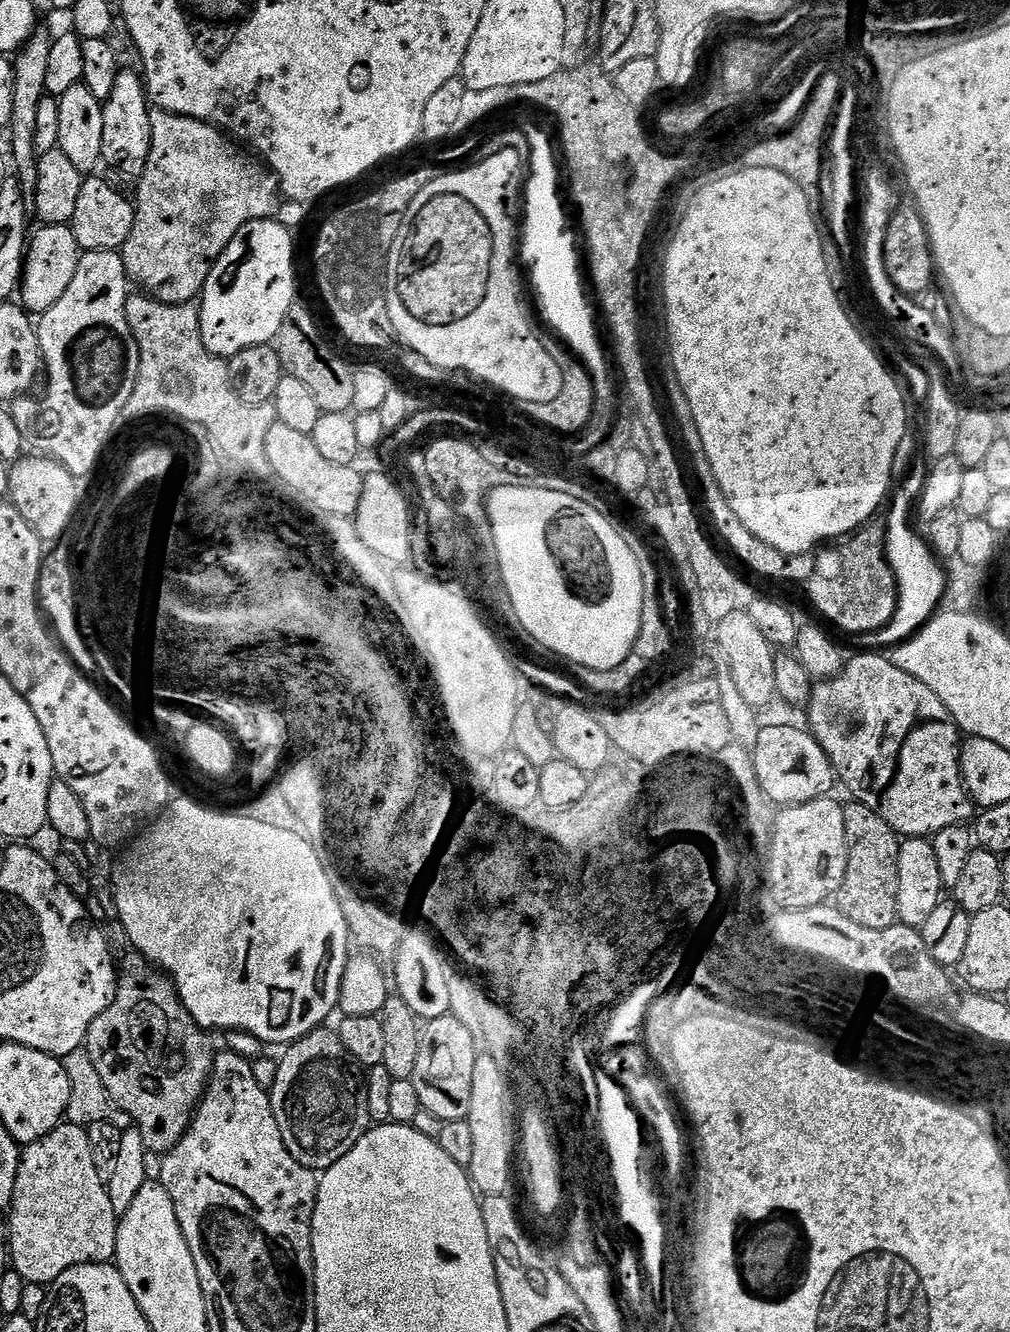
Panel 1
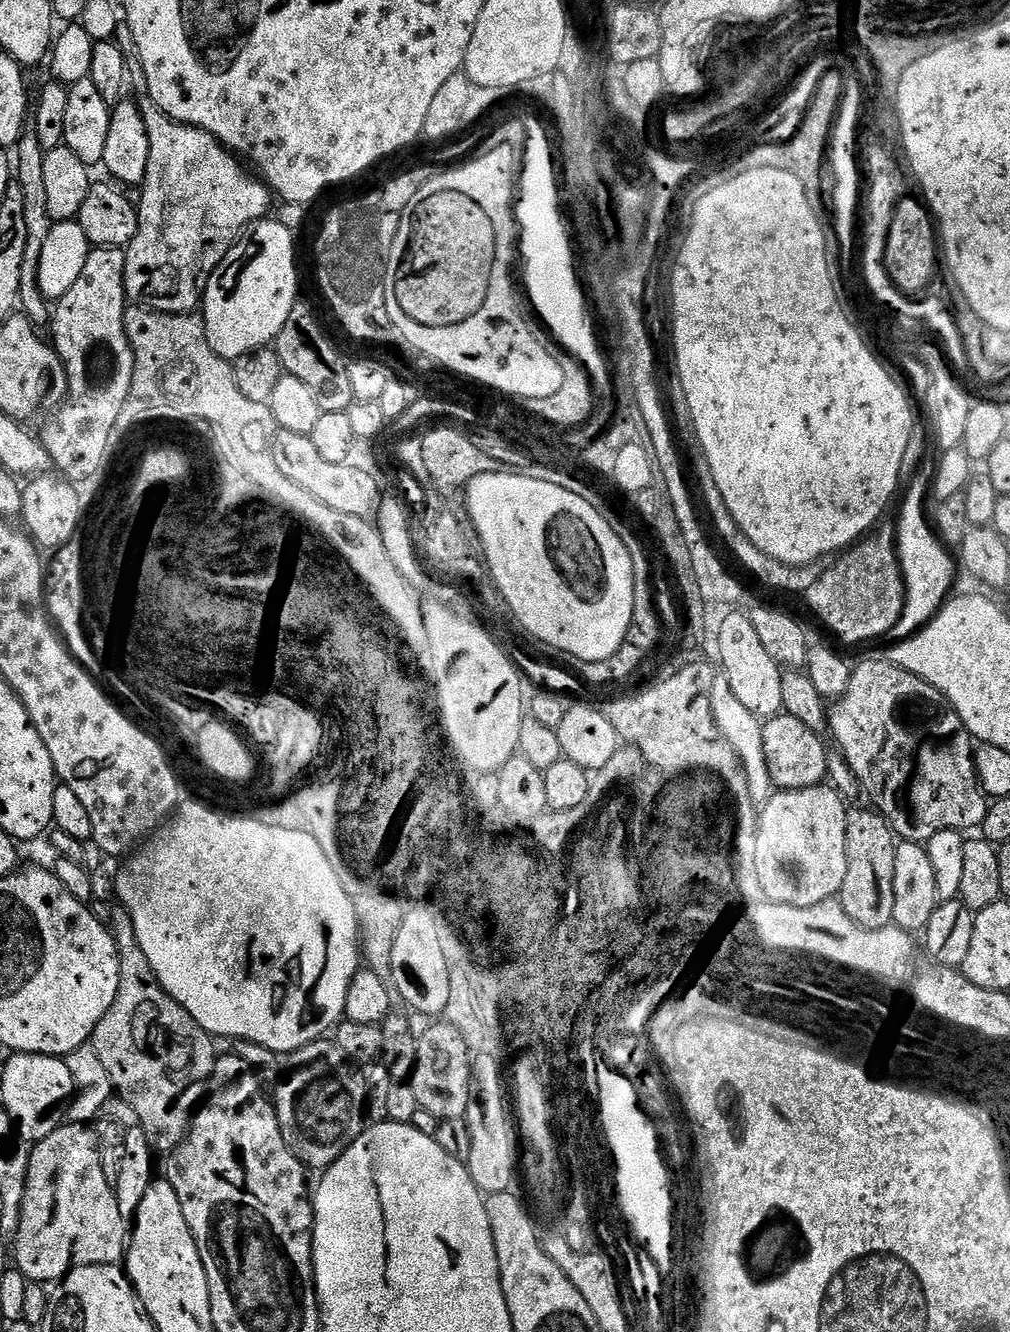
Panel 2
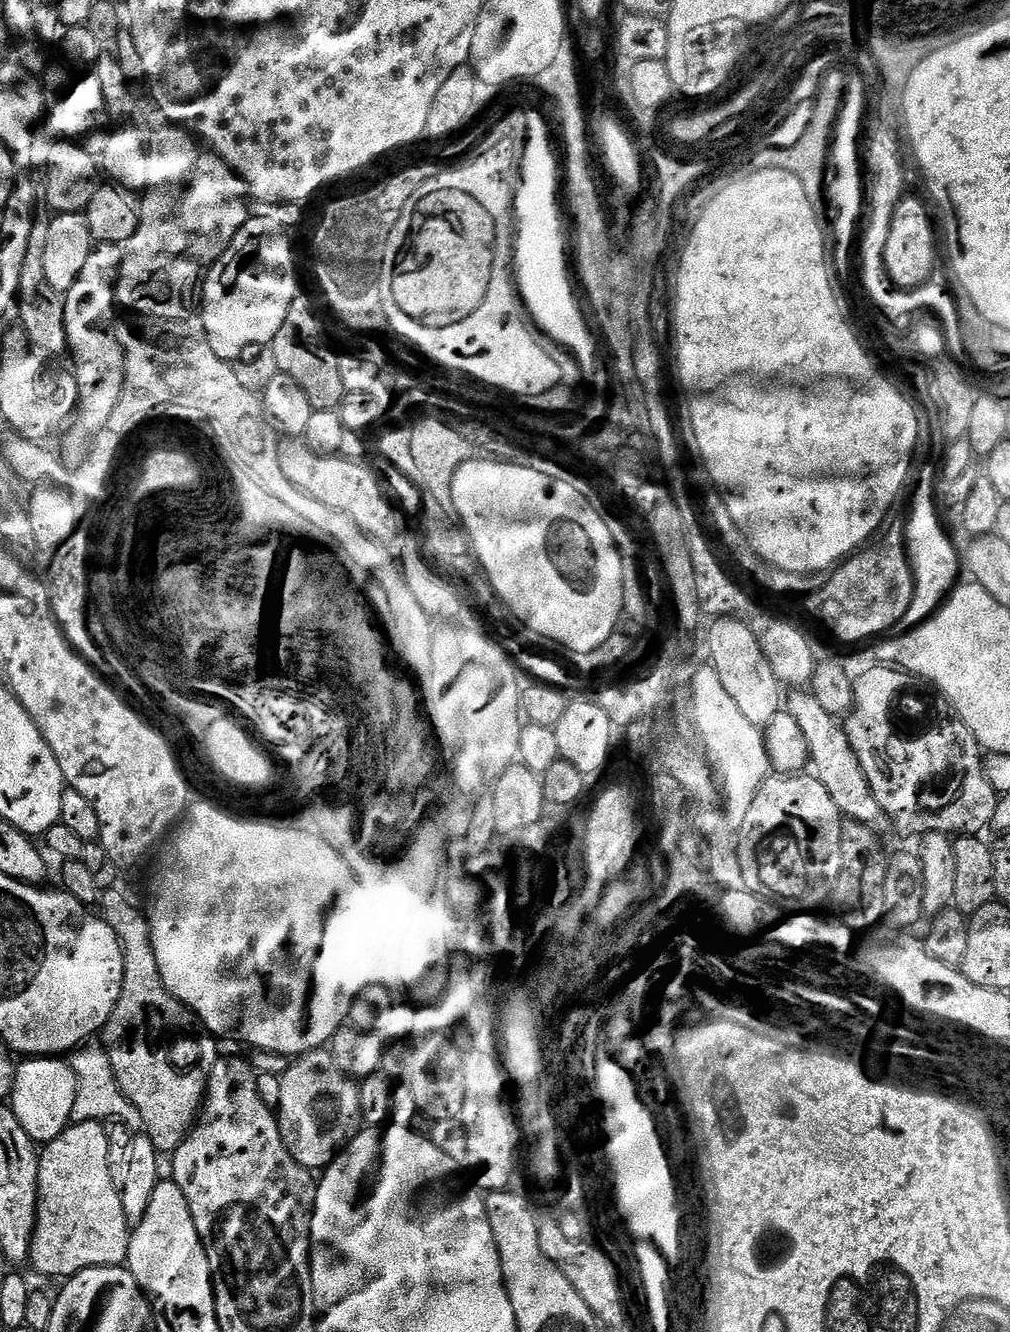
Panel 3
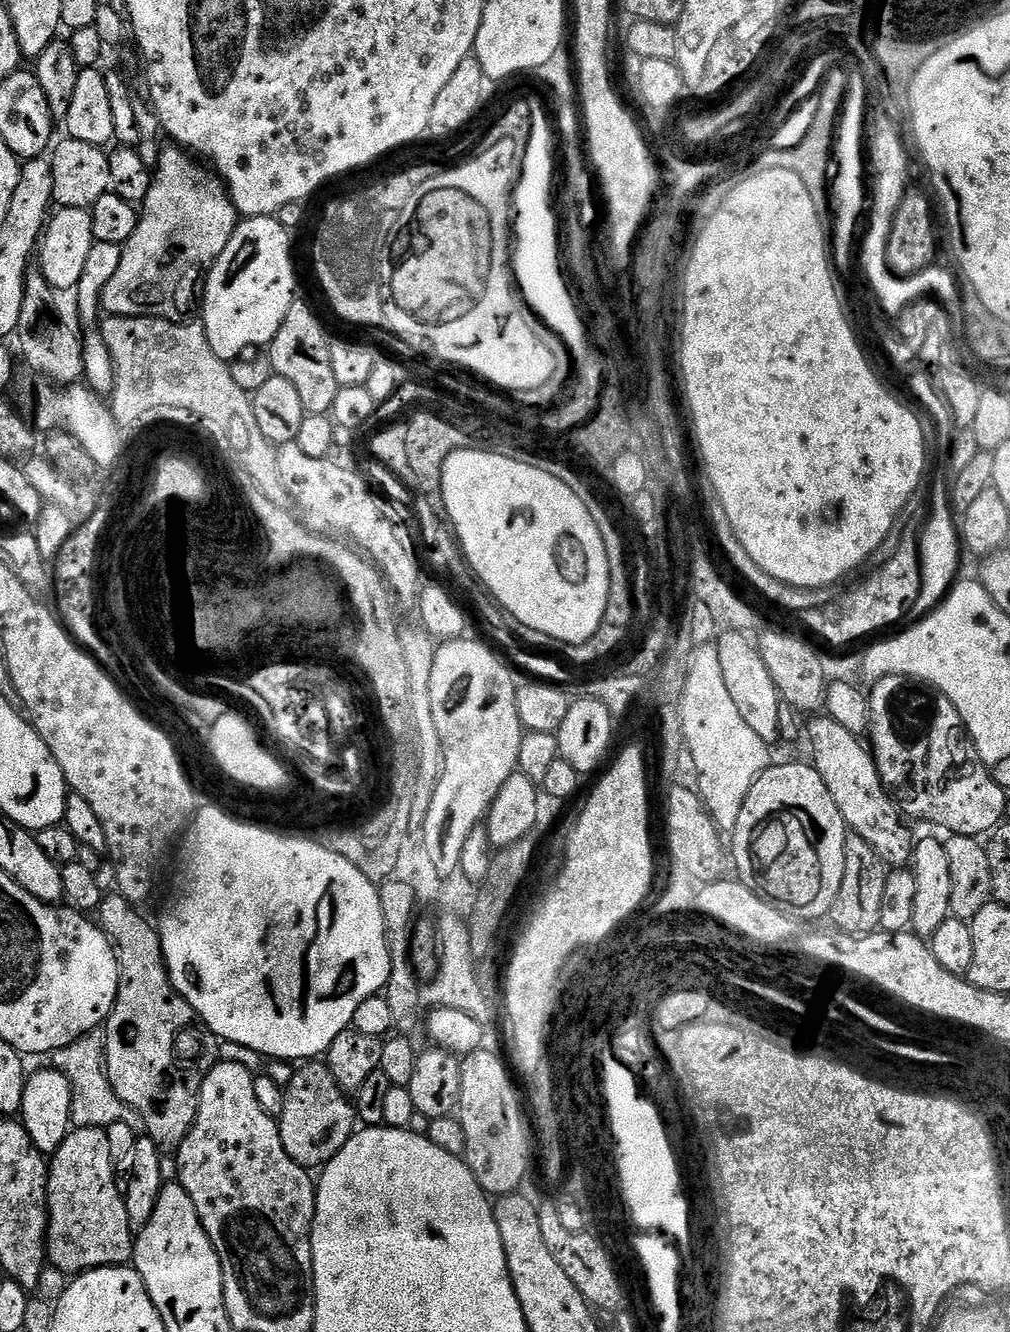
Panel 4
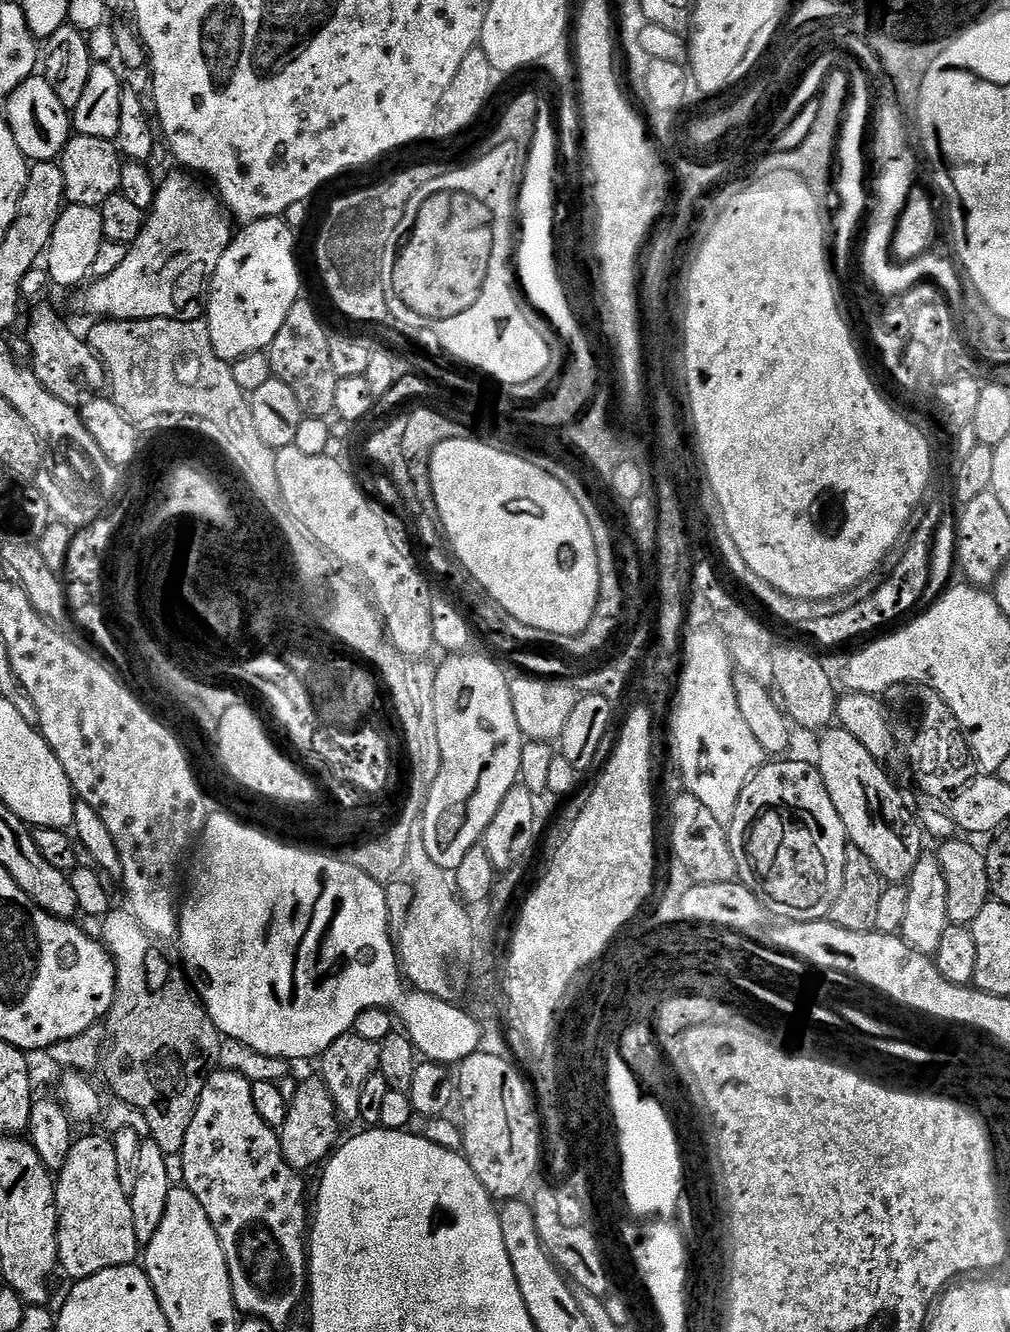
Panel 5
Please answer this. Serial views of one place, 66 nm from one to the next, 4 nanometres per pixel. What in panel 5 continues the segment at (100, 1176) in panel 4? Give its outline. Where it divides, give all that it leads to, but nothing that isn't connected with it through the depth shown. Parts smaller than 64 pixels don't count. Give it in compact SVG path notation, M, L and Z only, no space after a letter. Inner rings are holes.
M104 1136L73 1139L66 1166L62 1166L54 1180L58 1210L58 1268L61 1273L65 1272L72 1282L90 1278L102 1270L136 1264L142 1252L138 1238L134 1238L134 1214L130 1210L129 1193L125 1192L122 1182L118 1182L118 1161L114 1146L111 1139Z

